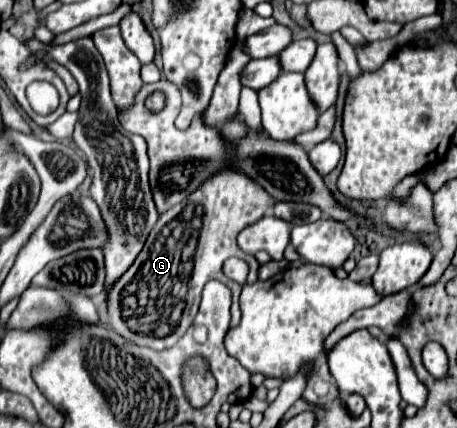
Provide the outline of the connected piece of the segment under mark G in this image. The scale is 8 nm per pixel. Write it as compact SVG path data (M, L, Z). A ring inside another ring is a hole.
M226 170L208 178L204 186L200 186L186 198L186 202L170 208L166 214L158 218L136 262L108 292L108 306L106 316L102 316L102 322L106 322L112 330L120 332L126 340L138 346L150 346L154 350L170 348L172 342L178 342L194 322L204 284L208 280L220 280L228 284L232 290L230 326L234 328L236 324L240 324L238 298L242 286L224 276L222 264L228 258L238 256L250 266L248 282L254 284L258 280L260 264L254 256L240 252L236 236L244 228L248 228L248 224L256 224L256 220L260 220L260 216L264 216L272 206L274 206L272 196L268 196L268 192L264 192L264 188L260 188L248 176ZM180 288L184 288L182 312L180 312ZM146 332L160 332L160 334L168 332L168 334L146 336Z

